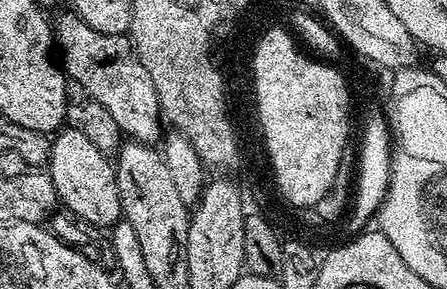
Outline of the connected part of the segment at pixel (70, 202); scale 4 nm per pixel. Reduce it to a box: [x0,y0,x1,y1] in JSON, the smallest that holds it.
[47,126,122,230]

